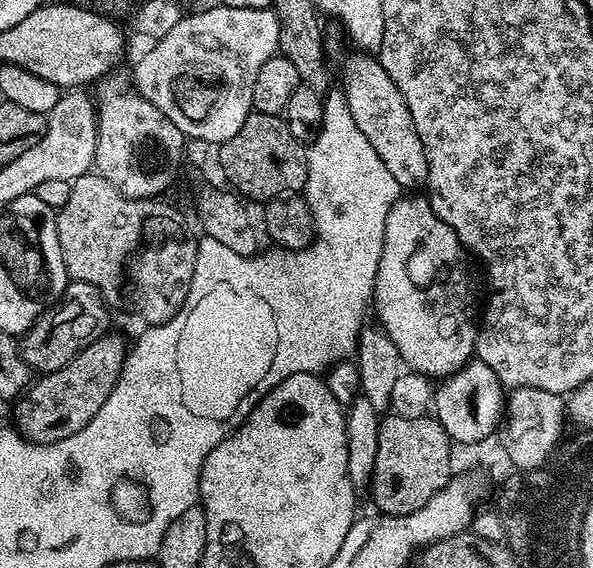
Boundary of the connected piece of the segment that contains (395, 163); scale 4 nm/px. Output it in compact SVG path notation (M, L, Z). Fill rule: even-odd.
M352 53L344 63L344 84L342 90L346 97L346 105L350 105L350 113L358 129L370 145L374 145L374 153L382 157L382 165L398 181L401 189L416 189L428 177L426 153L422 145L422 137L418 137L418 129L414 129L414 117L410 117L410 109L406 109L406 101L402 93L398 93L398 85L390 81L390 73L382 69L379 58L372 53Z

